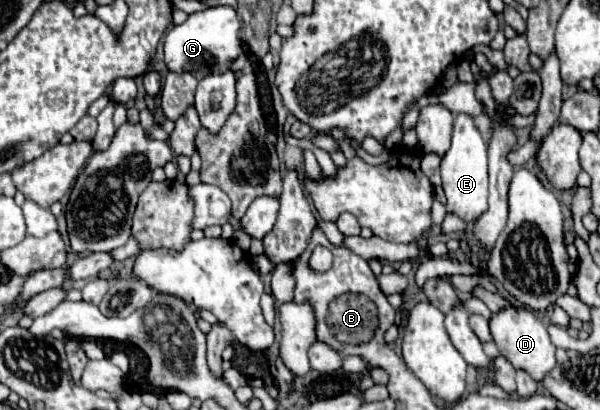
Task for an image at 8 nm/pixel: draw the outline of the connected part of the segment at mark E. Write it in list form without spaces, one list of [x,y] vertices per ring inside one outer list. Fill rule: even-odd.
[[[457,114],[457,118],[455,118],[453,142],[441,160],[441,178],[443,178],[445,196],[447,196],[447,212],[459,216],[463,222],[475,222],[481,214],[487,212],[487,146],[483,142],[479,130],[473,124],[473,118],[469,118],[467,114]]]

